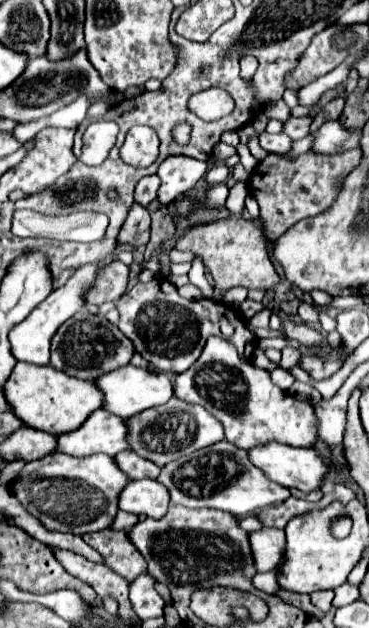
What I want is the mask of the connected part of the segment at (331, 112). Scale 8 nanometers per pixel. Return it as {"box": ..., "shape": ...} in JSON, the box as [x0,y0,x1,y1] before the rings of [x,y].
{"box":[310,97,346,133],"shape":[[[336,97],[336,99],[332,99],[328,105],[324,105],[324,107],[314,115],[314,121],[312,121],[312,125],[310,125],[310,131],[312,131],[312,133],[316,133],[316,131],[322,127],[322,123],[324,123],[324,121],[338,119],[338,117],[342,115],[344,103],[346,103],[346,101],[344,101],[342,97]]]}

